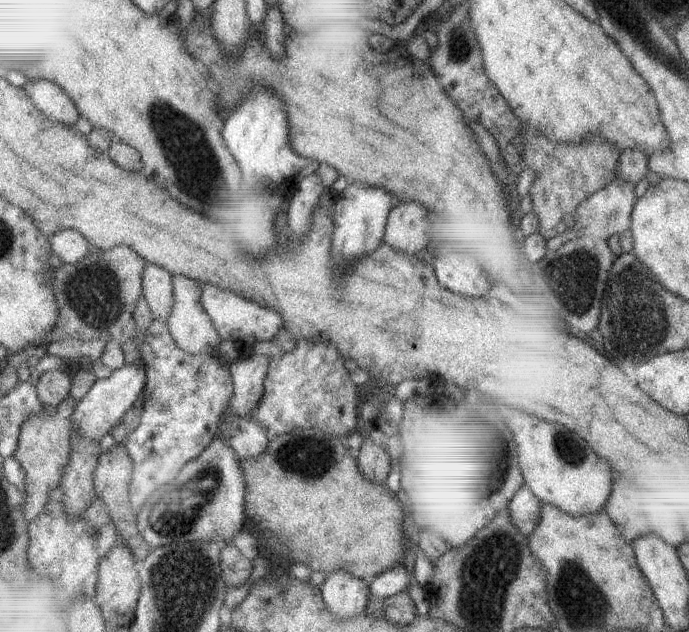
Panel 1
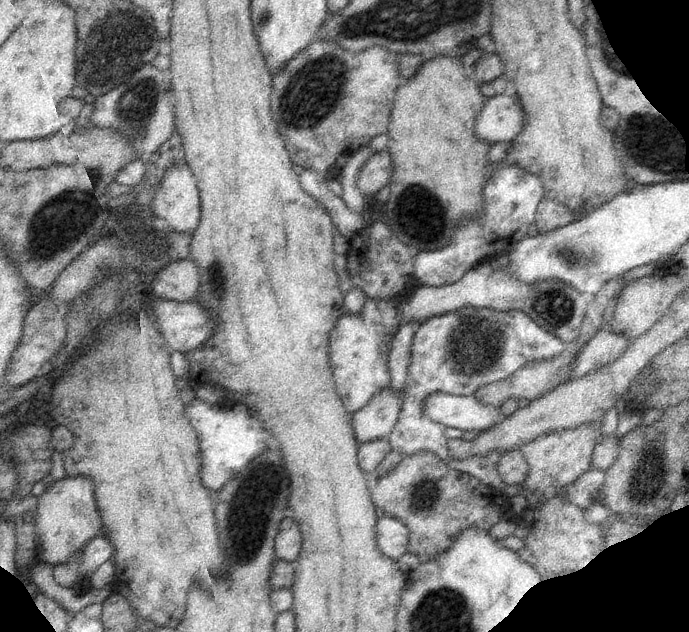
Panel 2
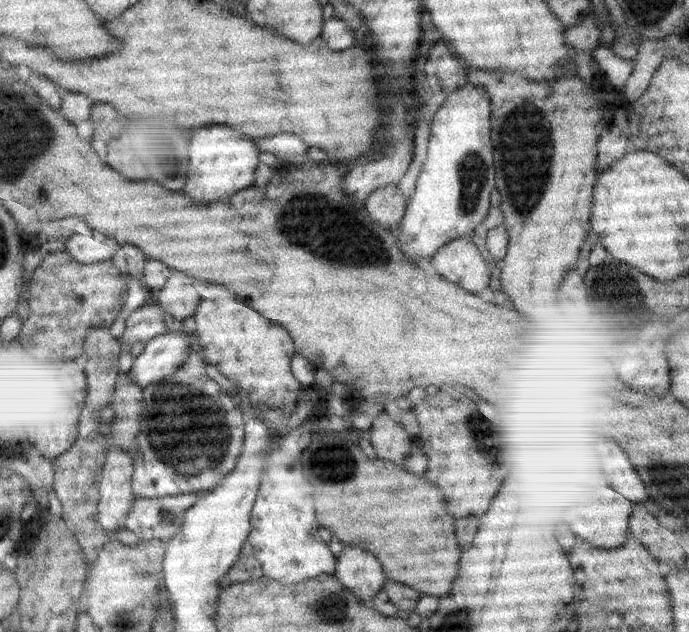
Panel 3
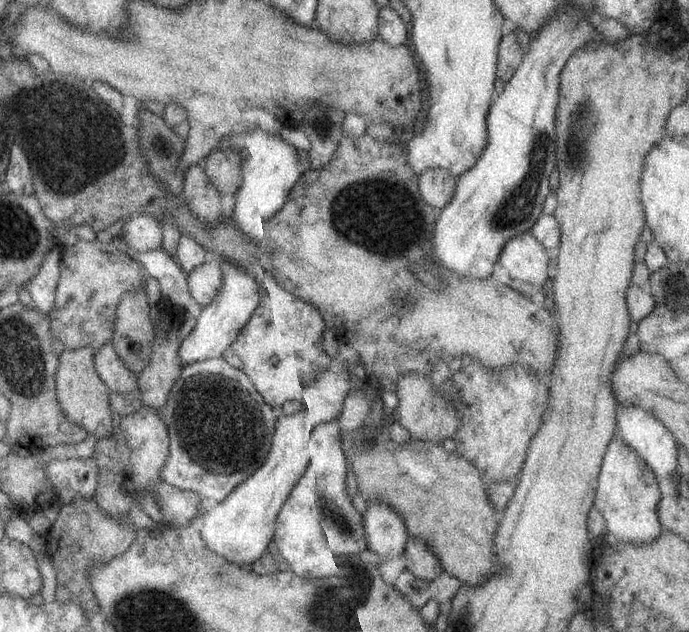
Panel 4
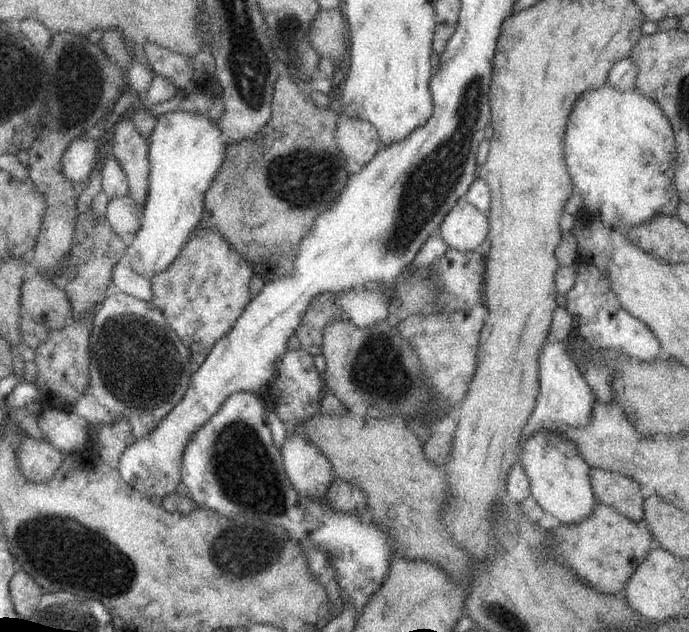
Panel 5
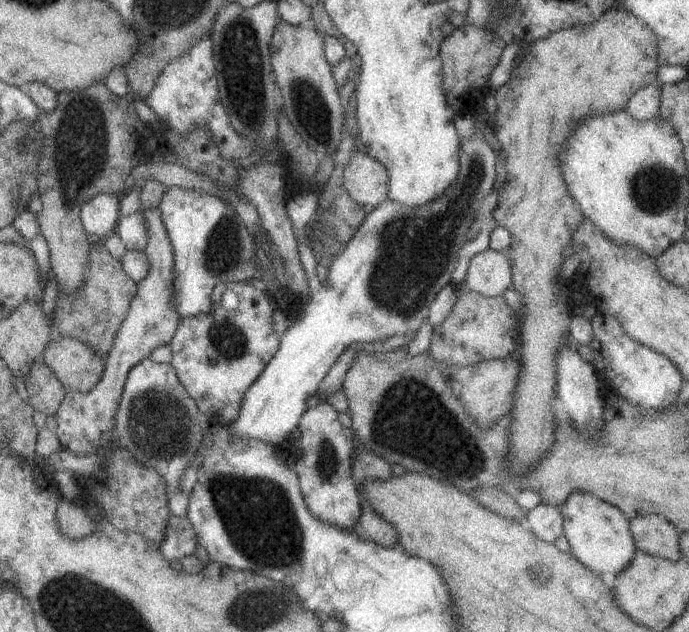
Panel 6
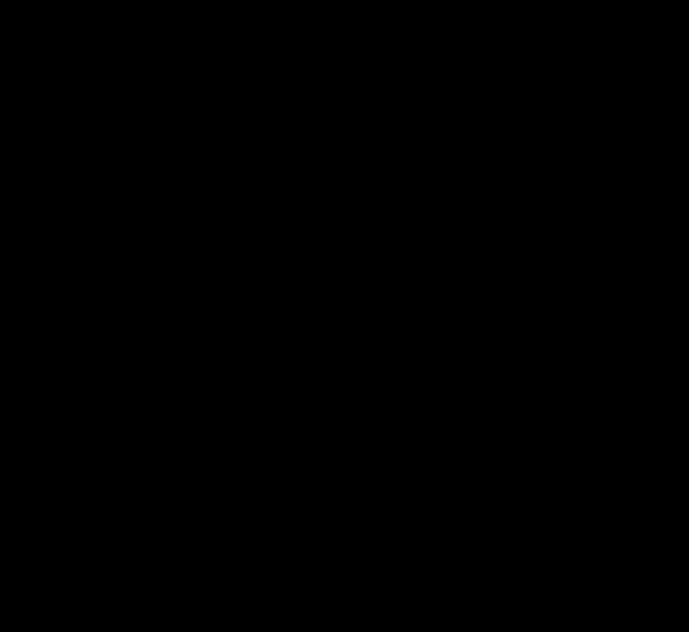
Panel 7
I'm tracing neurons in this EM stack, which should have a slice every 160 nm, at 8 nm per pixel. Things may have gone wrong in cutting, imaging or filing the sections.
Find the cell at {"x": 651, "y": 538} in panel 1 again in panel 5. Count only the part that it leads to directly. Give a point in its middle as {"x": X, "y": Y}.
{"x": 663, "y": 585}

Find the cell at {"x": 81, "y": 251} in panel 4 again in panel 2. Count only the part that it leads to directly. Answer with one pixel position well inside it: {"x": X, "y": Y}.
{"x": 436, "y": 503}

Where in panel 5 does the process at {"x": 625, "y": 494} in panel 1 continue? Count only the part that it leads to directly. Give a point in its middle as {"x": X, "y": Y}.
{"x": 619, "y": 491}

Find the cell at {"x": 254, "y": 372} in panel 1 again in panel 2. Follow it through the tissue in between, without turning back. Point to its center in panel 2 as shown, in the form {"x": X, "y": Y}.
{"x": 556, "y": 307}

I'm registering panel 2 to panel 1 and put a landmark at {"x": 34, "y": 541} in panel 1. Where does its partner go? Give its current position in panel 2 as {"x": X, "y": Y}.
{"x": 654, "y": 393}

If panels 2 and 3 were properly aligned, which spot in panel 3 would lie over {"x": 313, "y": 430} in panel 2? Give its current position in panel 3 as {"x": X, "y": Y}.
{"x": 193, "y": 238}

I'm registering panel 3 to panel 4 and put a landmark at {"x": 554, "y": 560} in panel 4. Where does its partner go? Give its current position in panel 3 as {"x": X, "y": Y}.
{"x": 525, "y": 578}

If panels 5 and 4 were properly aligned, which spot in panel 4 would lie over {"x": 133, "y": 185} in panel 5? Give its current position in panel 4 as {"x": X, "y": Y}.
{"x": 205, "y": 248}

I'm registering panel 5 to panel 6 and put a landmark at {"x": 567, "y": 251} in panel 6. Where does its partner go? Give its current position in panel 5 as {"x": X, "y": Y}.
{"x": 548, "y": 207}

